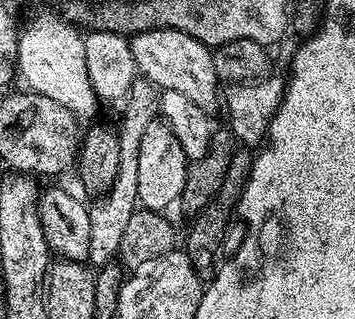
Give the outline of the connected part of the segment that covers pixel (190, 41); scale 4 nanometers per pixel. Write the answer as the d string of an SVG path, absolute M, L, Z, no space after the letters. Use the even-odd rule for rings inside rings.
M153 28L129 37L132 58L139 73L151 80L154 87L167 92L176 90L205 112L213 113L220 104L220 81L214 65L214 53L204 42L171 28Z

